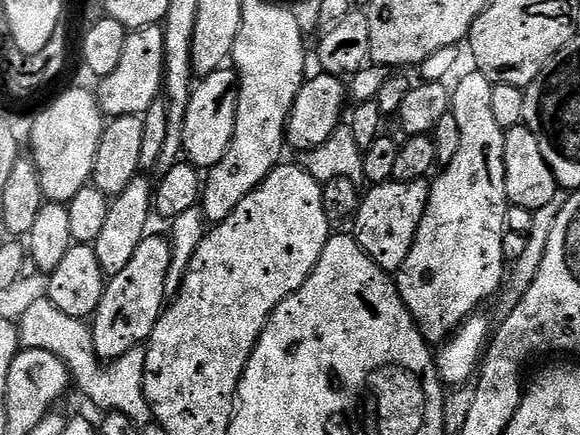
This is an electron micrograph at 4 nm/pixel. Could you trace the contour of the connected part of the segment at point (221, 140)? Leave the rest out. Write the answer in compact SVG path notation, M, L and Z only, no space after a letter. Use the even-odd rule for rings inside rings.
M222 66L196 81L191 102L183 122L181 150L184 159L198 170L208 170L227 154L231 138L235 134L235 110L237 109L237 73L232 67Z

